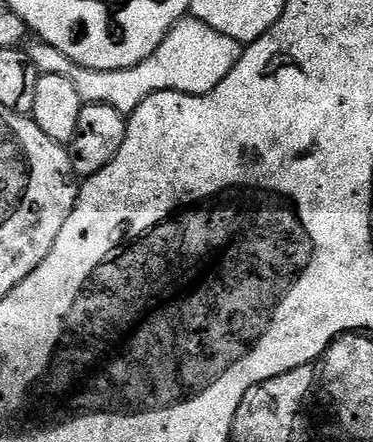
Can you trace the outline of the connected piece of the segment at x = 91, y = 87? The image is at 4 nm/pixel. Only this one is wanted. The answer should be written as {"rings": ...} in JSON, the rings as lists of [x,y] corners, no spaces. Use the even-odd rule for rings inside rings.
{"rings":[[[191,16],[181,18],[154,53],[130,69],[95,70],[86,68],[74,60],[70,60],[70,56],[62,56],[62,52],[58,52],[58,48],[54,48],[50,44],[39,40],[33,41],[33,43],[33,46],[27,47],[28,55],[41,74],[66,76],[66,80],[70,80],[70,84],[74,84],[74,88],[78,88],[78,96],[86,104],[107,102],[108,105],[118,108],[125,115],[130,114],[132,110],[130,90],[140,90],[138,92],[140,98],[149,98],[154,92],[162,92],[166,87],[170,90],[182,90],[190,94],[208,94],[237,66],[244,47],[243,43]],[[102,80],[108,85],[108,90],[102,91]]]}

